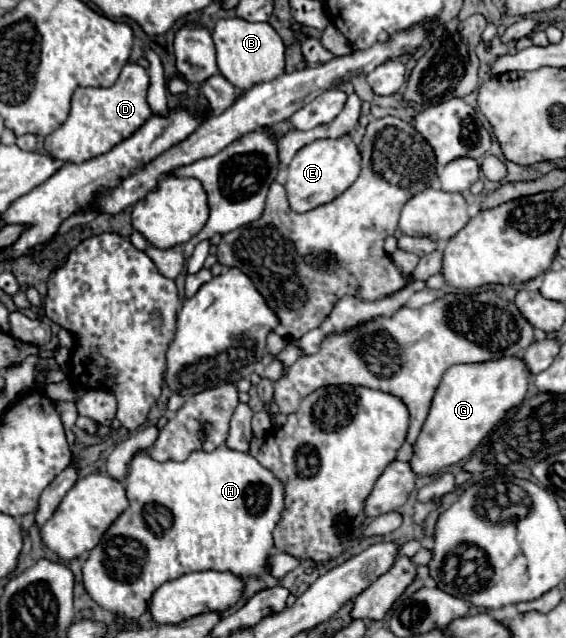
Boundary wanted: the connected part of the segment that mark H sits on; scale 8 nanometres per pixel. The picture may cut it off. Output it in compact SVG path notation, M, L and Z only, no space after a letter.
M219 446L213 452L195 450L183 462L157 462L149 454L137 452L131 458L123 486L129 508L103 534L101 542L91 550L83 566L85 590L105 610L137 618L147 610L151 594L161 584L183 574L217 570L249 578L257 576L265 568L267 552L273 546L273 528L284 508L284 488L251 454Z

